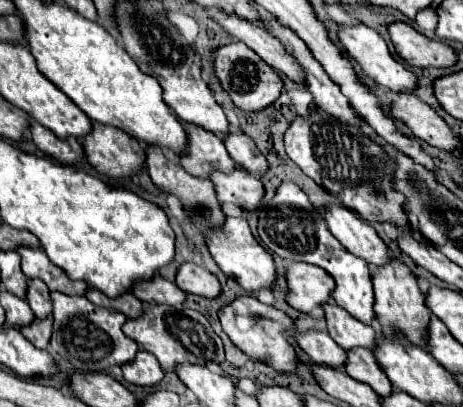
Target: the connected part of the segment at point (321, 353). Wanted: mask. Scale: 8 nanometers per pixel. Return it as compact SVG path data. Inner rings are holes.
M311 330L303 334L295 334L295 340L315 362L325 364L335 370L345 370L347 352L339 348L329 334L321 330Z

